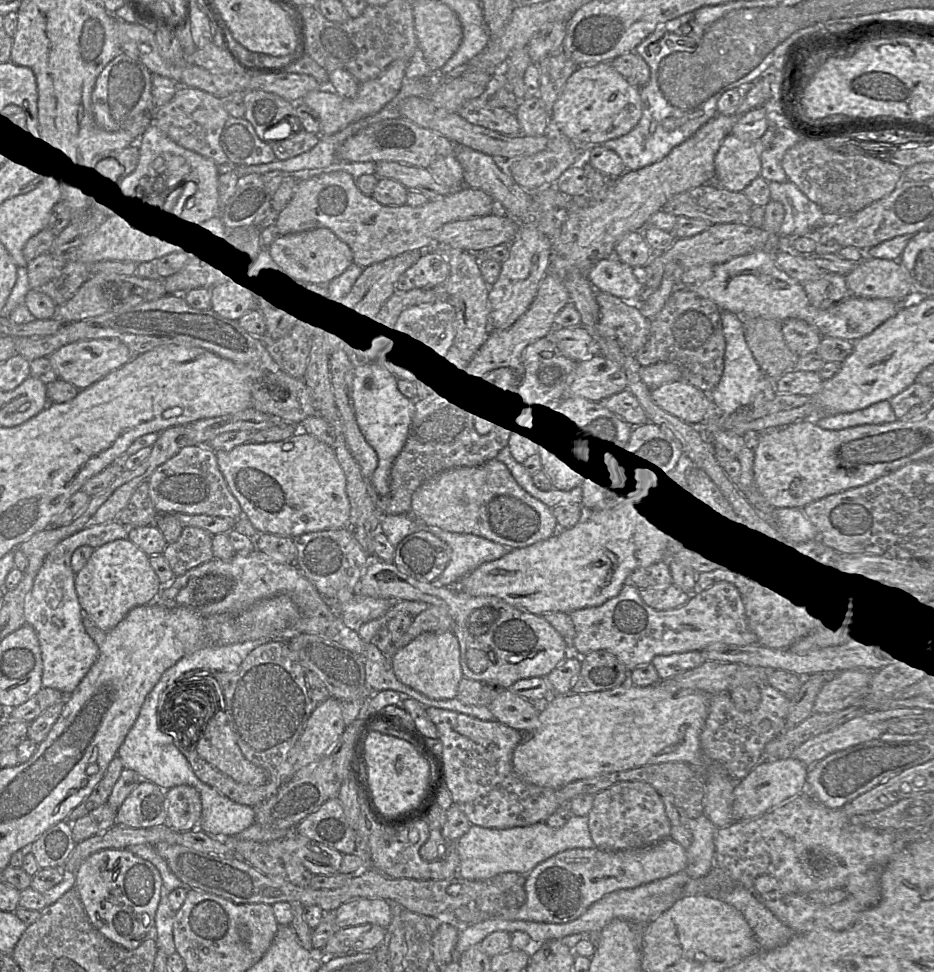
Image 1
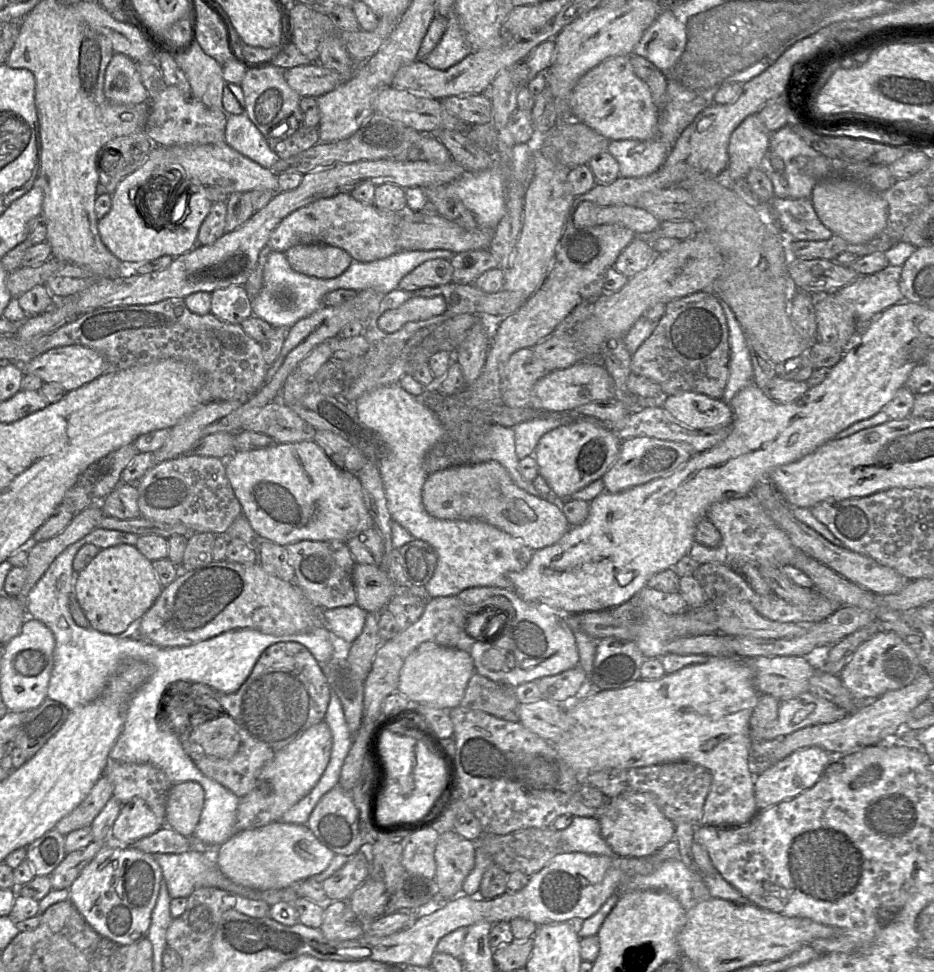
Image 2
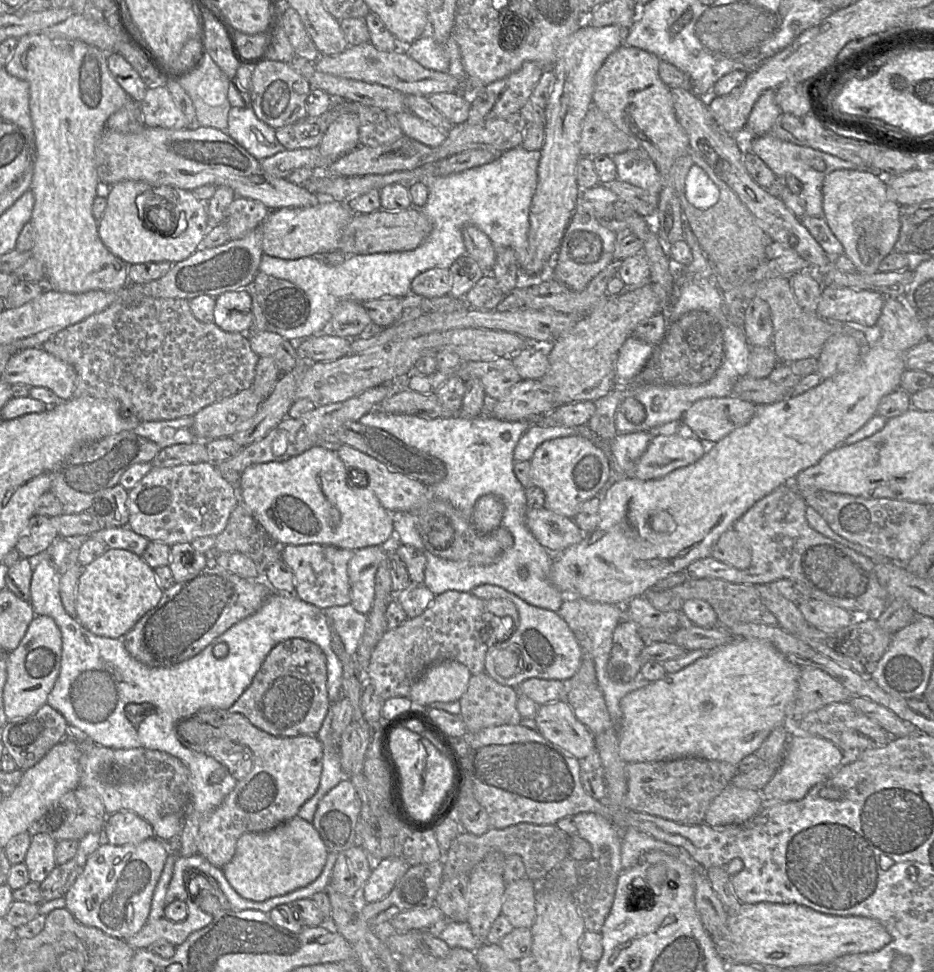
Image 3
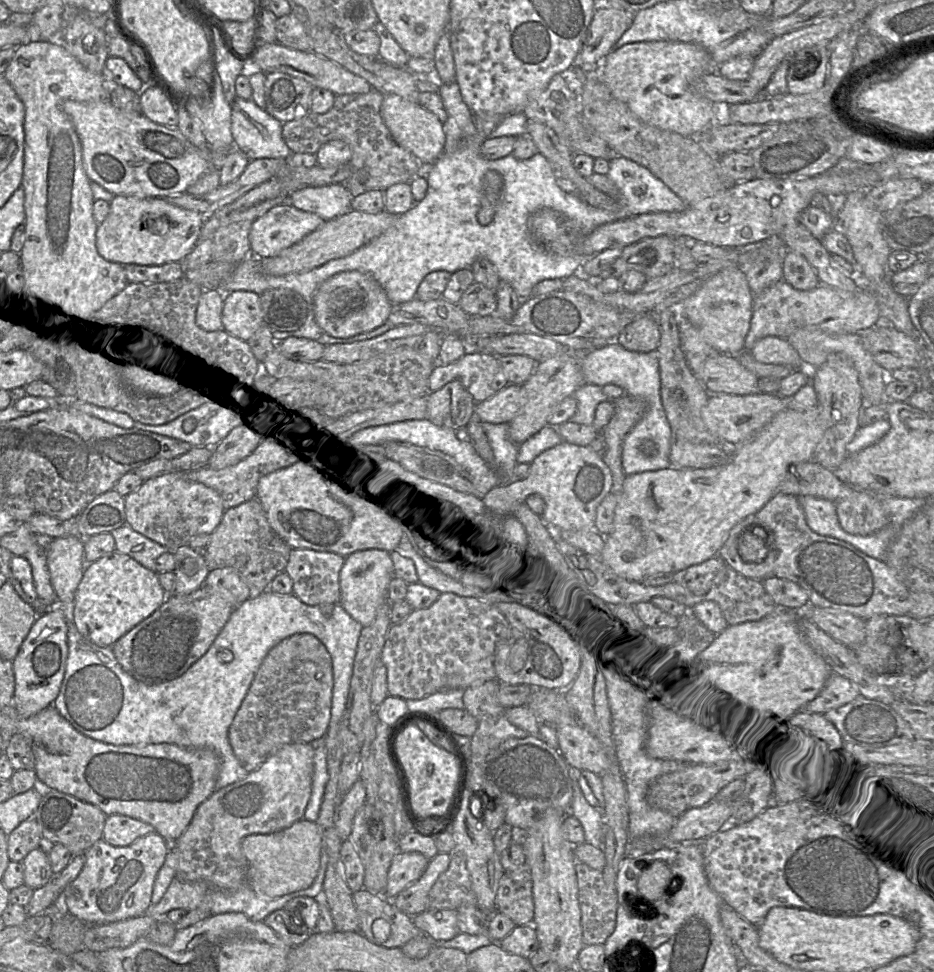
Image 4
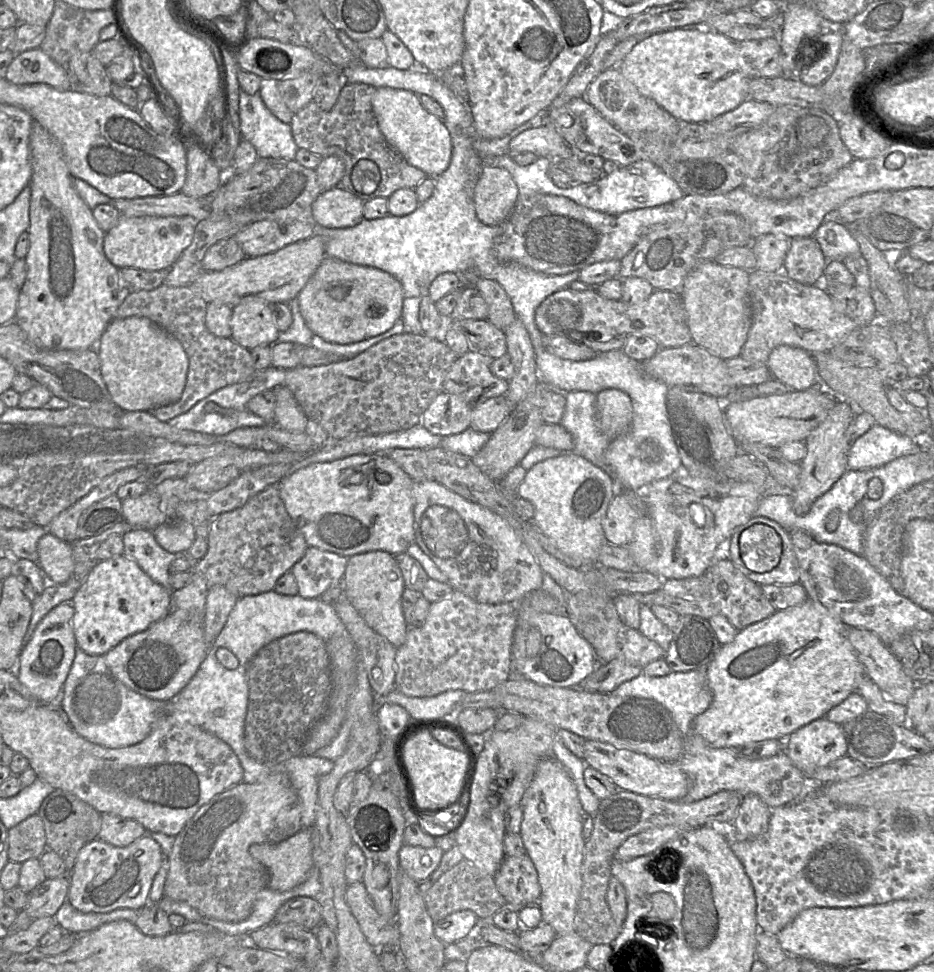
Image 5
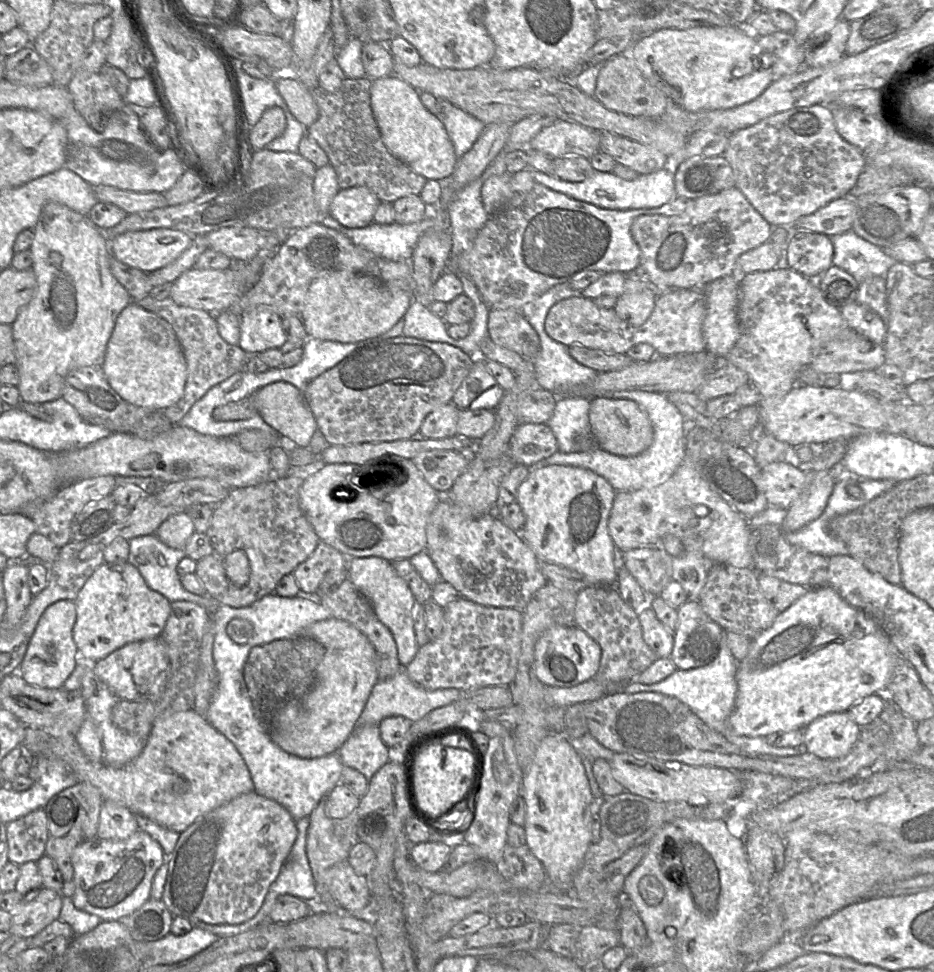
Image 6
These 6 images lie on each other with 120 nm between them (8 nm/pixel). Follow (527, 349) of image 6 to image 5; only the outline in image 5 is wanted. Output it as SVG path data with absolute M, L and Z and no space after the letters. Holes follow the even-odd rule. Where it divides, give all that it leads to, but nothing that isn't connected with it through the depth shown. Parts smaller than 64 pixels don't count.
M480 276L476 287L488 306L488 317L494 326L505 331L518 317L504 288L494 279Z

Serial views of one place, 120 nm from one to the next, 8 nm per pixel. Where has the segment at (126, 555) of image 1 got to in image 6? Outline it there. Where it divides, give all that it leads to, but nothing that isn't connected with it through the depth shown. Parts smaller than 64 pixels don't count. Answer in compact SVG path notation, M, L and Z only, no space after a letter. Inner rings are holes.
M128 561L100 565L80 590L76 600L73 639L78 656L97 662L132 642L160 637L171 612L171 603L150 589L140 572Z

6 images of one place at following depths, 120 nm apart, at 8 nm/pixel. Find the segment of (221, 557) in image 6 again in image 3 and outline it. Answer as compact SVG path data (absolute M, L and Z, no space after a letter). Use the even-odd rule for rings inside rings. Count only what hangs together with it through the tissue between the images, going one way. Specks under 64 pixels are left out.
M243 503L234 508L225 529L215 540L214 547L219 553L239 552L249 557L258 575L264 575L271 564L282 559L282 546L269 536Z

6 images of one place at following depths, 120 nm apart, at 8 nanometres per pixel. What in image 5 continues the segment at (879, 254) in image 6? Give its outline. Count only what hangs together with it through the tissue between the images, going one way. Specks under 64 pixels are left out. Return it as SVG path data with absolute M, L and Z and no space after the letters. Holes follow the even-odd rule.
M827 218L813 234L827 260L861 255L859 245L842 222Z

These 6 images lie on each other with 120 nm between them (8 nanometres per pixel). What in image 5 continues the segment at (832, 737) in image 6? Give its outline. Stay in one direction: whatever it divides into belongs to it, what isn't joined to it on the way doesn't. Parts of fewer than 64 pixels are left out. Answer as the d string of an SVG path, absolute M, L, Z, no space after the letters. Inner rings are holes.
M826 718L816 719L793 732L783 750L806 776L847 755L842 726Z

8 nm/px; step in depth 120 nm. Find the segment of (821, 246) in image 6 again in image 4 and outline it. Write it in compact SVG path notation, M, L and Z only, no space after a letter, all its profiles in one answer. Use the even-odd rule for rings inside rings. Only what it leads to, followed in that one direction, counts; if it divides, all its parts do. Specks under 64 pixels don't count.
M787 250L783 258L783 279L797 290L812 290L820 285L809 262L799 253Z

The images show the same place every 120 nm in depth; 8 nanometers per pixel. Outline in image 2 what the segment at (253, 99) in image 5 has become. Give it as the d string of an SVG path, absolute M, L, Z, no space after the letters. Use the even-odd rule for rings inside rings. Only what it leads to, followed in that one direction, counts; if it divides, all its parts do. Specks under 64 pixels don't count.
M245 111L238 115L228 114L224 142L265 168L270 169L280 159L270 149L267 139L251 122Z

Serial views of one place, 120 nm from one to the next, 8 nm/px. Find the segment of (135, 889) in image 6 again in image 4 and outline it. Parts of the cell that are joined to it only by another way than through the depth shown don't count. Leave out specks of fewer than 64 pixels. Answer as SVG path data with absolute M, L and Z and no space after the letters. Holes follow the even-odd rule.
M156 832L124 847L112 846L100 839L85 851L83 868L64 891L61 904L68 914L90 925L142 916L152 905L154 882L167 854L165 840ZM119 857L123 857L124 862L116 865Z

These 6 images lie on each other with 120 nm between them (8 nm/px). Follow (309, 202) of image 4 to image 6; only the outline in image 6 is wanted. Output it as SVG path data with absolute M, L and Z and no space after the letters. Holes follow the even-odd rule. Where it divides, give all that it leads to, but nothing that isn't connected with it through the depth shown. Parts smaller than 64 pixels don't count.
M364 186L339 190L327 215L346 228L364 228L373 222L380 203L378 197Z

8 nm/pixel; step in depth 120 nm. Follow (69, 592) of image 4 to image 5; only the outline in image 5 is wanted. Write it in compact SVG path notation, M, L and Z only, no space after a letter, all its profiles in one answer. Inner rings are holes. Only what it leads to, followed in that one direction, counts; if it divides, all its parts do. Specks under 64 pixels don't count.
M47 533L37 544L38 565L48 583L63 584L69 580L74 571L74 559L71 543Z

